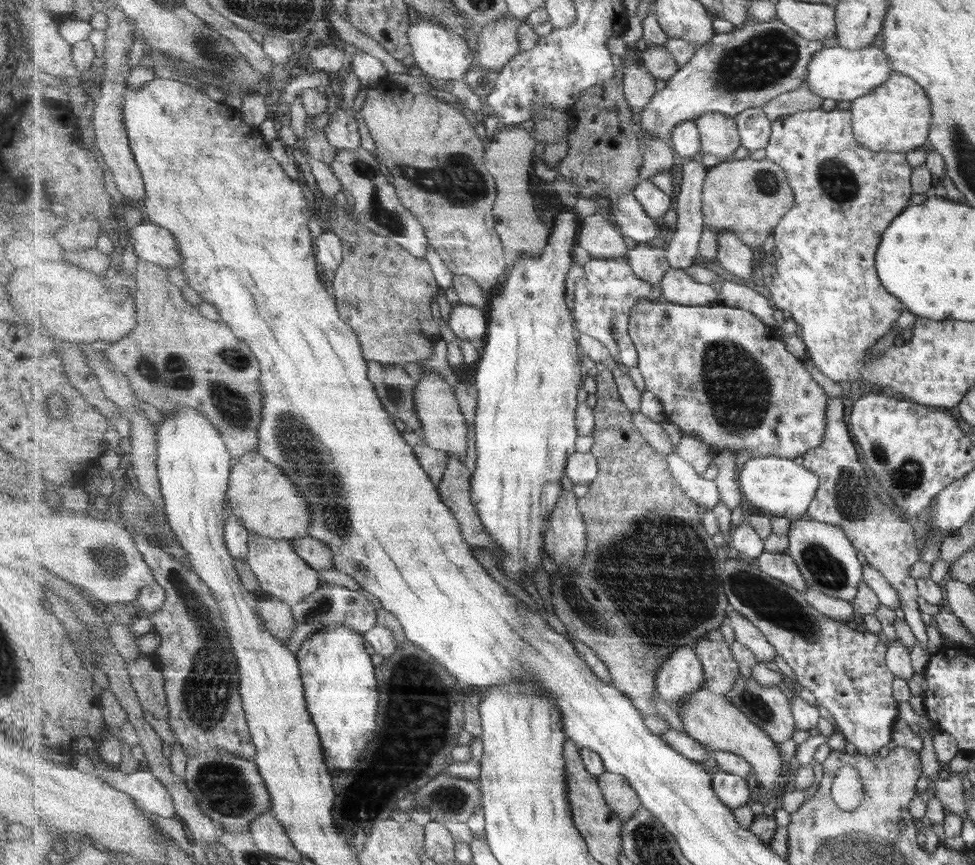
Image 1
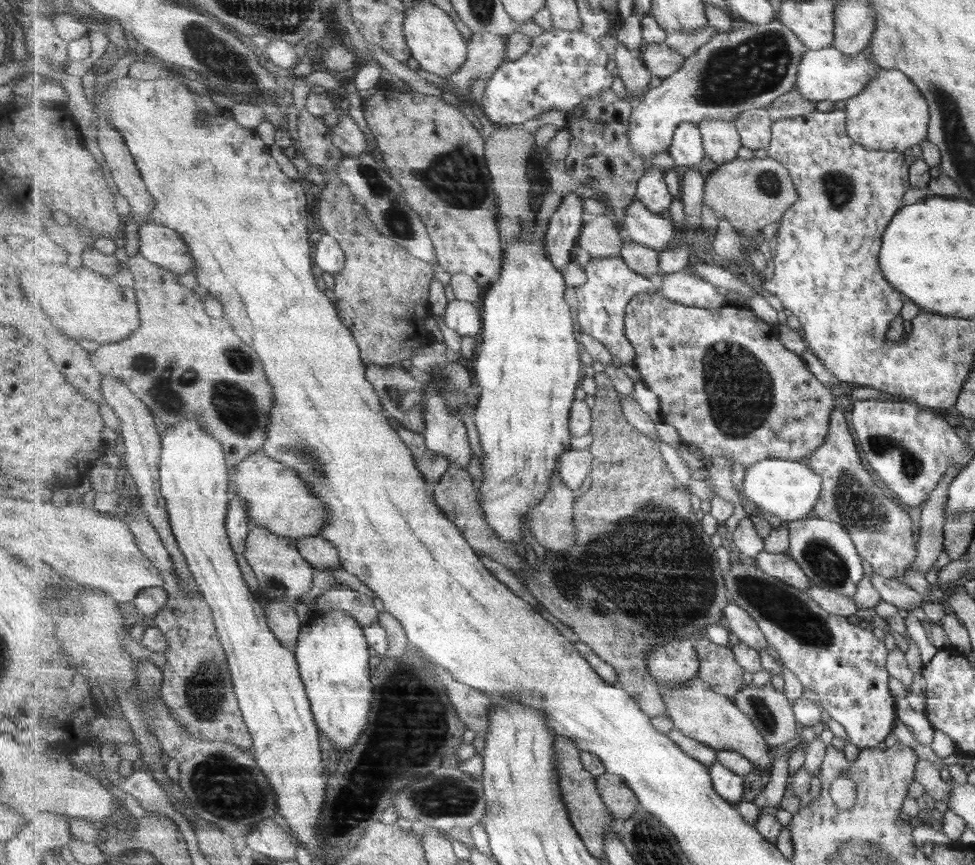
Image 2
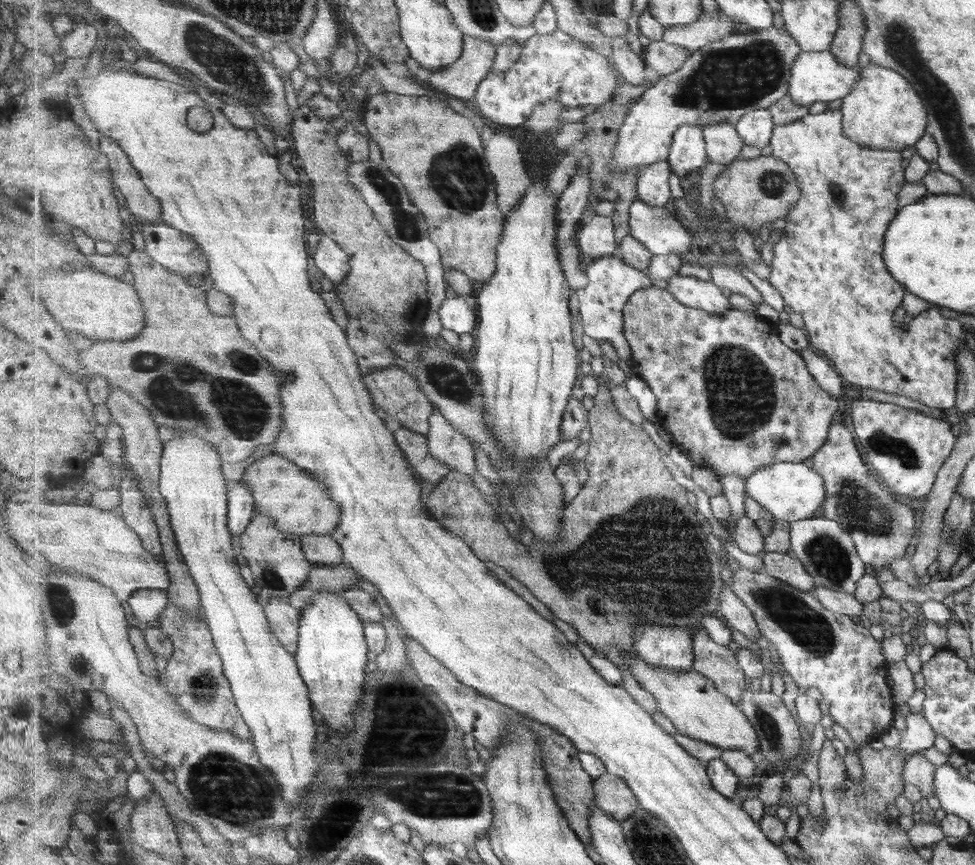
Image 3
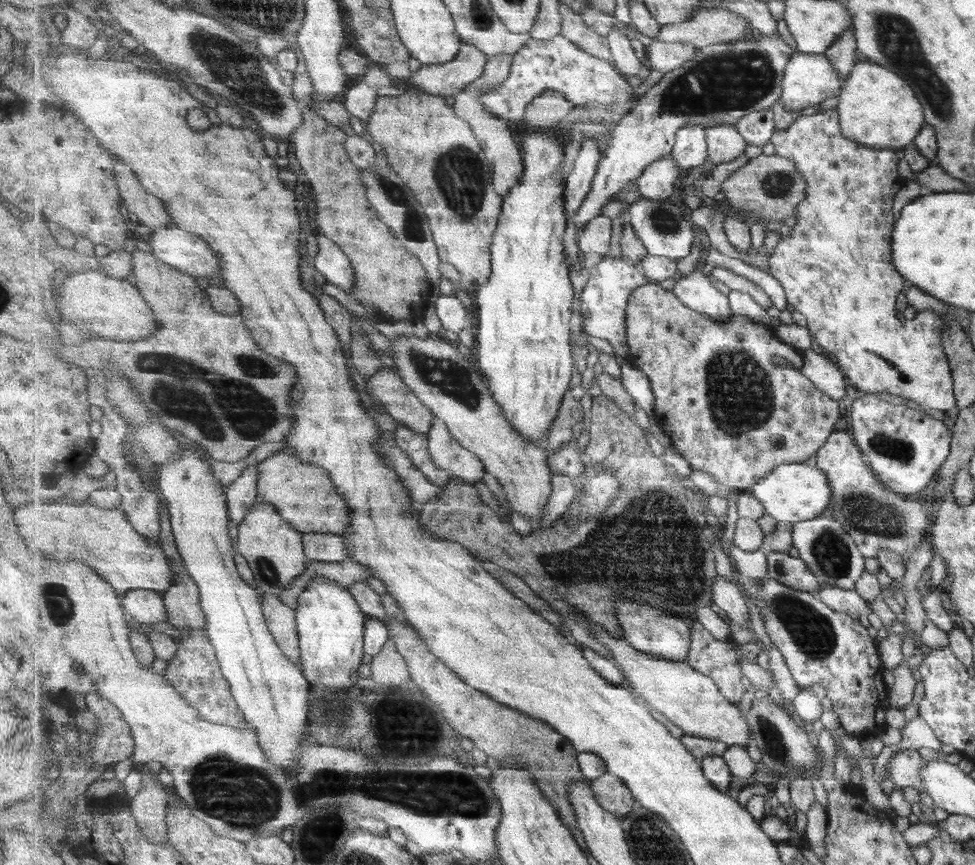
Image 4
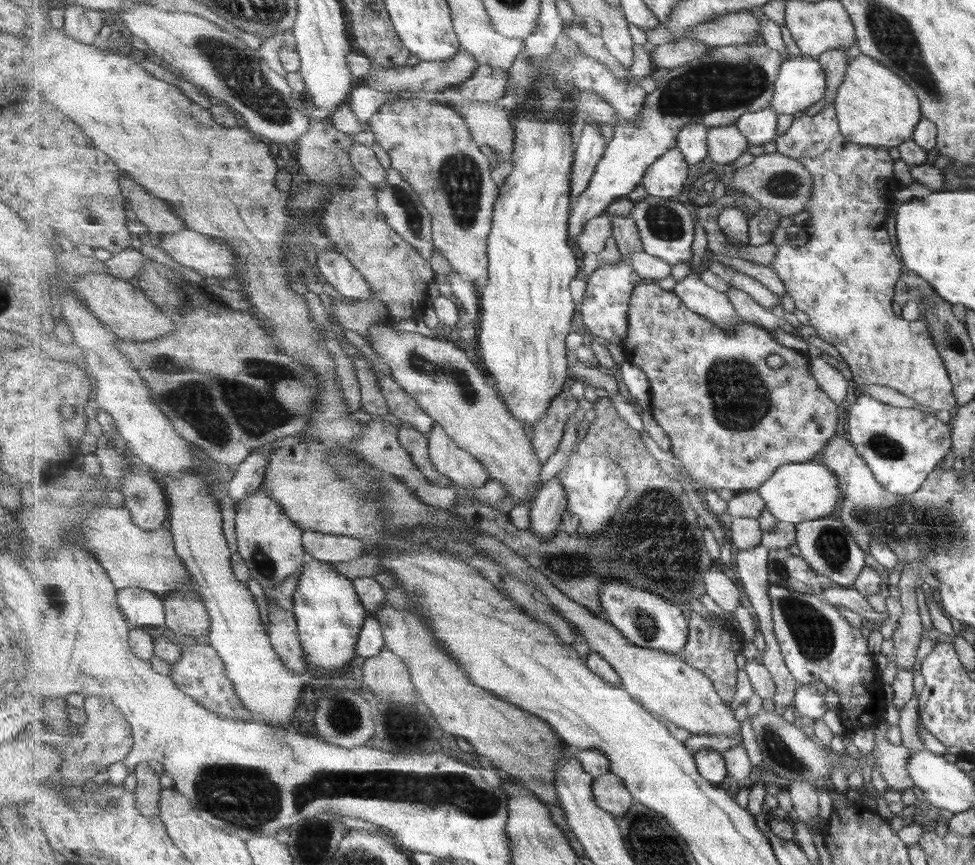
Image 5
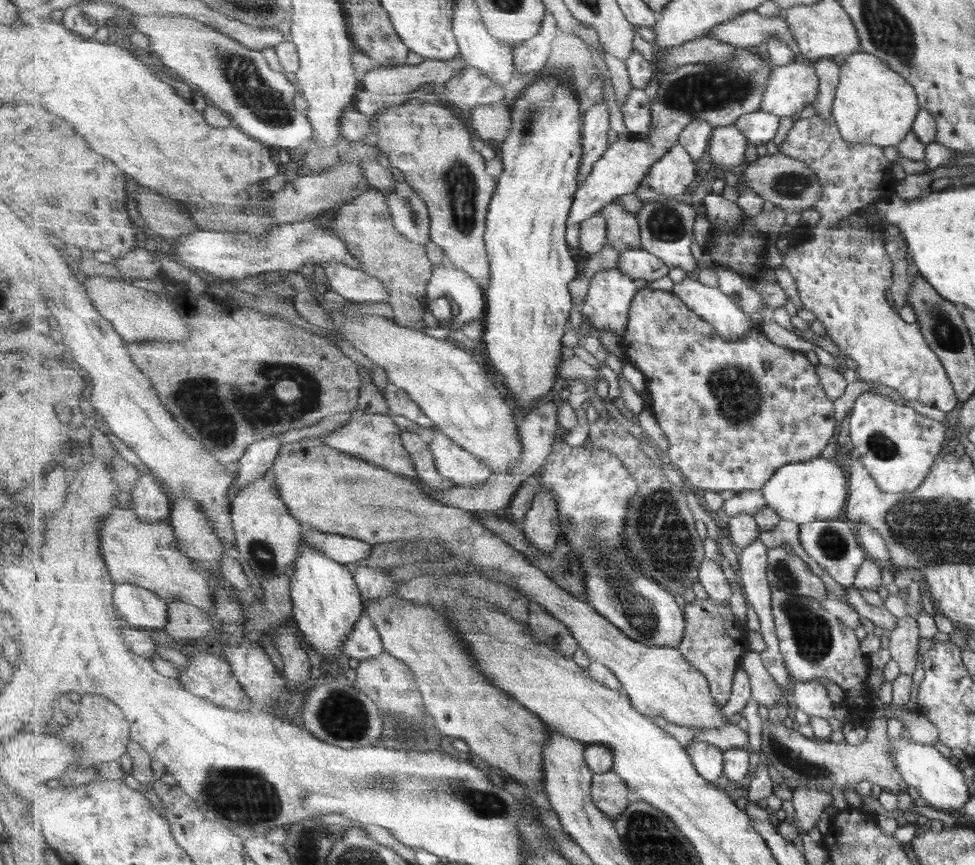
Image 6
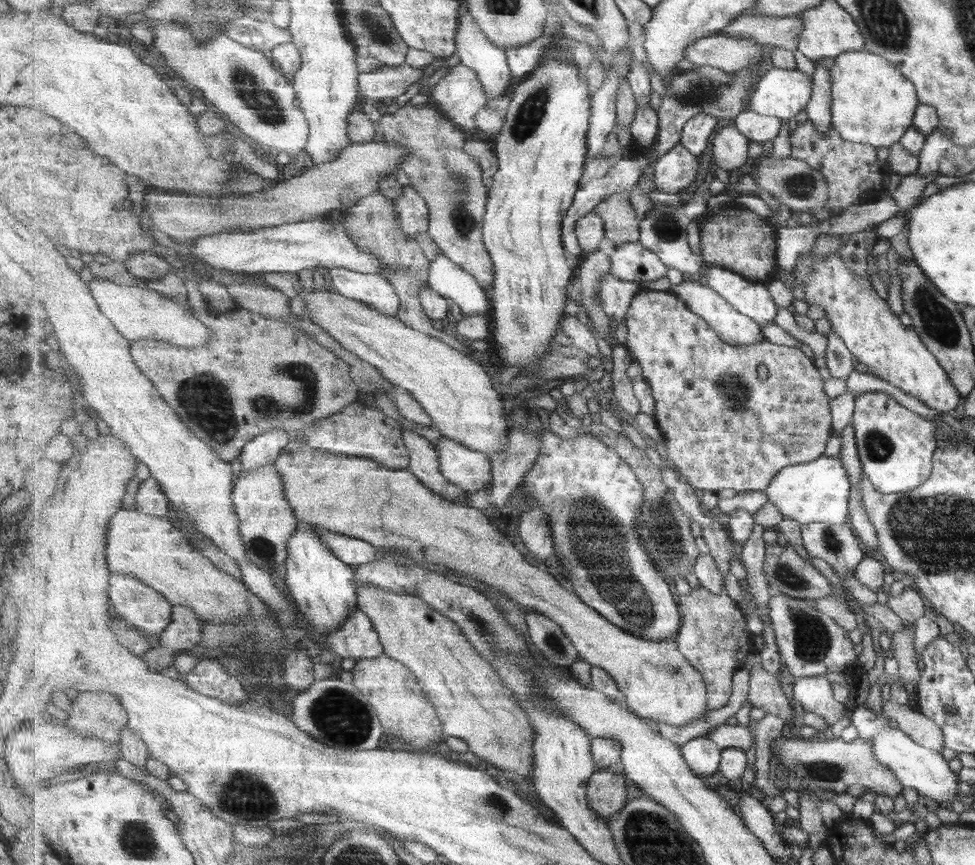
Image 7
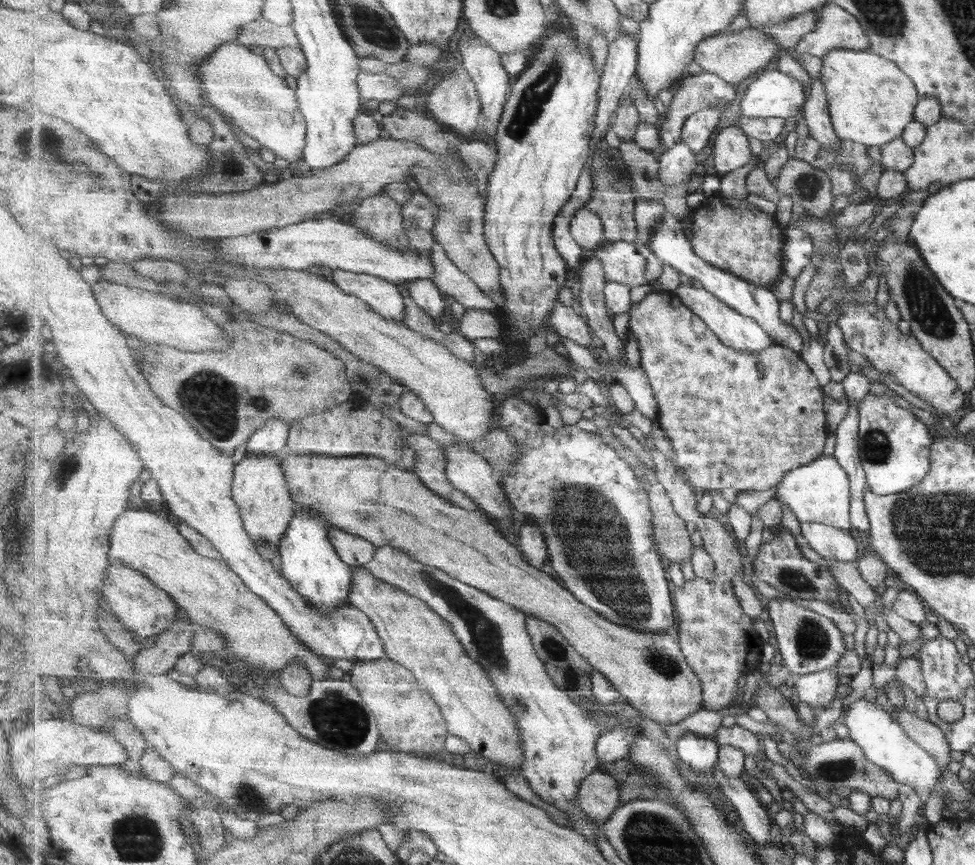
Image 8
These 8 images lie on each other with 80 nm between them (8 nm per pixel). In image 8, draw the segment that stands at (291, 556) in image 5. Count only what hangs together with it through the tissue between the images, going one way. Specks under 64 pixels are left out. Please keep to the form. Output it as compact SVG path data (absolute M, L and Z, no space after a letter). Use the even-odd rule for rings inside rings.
M246 452L246 456L236 465L234 471L233 498L239 504L245 528L265 560L280 557L281 541L288 531L298 504L288 487L282 457L284 457L283 453L257 456Z

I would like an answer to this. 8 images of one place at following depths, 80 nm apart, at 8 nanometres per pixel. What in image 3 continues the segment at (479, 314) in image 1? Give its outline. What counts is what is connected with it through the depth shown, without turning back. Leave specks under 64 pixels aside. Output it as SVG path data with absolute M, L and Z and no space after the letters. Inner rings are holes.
M447 298L441 305L439 314L444 328L456 332L458 335L472 333L473 321L477 324L477 314L473 316L472 301L466 298Z

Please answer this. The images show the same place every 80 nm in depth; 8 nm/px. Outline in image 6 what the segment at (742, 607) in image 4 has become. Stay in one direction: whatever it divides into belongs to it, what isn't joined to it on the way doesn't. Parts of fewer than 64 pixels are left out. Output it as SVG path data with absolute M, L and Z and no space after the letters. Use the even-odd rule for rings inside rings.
M704 558L700 566L700 584L717 604L728 604L733 596L733 588L723 574L718 560Z

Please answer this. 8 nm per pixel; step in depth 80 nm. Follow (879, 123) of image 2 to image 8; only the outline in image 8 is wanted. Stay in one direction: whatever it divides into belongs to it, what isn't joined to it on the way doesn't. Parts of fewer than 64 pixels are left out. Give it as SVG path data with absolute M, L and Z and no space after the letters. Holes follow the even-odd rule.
M833 49L820 58L823 67L819 72L827 101L829 120L839 140L858 142L865 146L881 146L900 136L905 125L912 120L918 101L914 84L895 64L871 51Z

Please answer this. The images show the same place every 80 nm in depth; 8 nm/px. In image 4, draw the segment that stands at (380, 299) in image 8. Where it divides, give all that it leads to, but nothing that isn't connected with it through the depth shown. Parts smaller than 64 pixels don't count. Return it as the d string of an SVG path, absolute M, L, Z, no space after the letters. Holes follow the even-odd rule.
M316 234L318 253L313 258L316 270L319 271L330 284L351 295L356 283L355 269L350 258L333 240Z

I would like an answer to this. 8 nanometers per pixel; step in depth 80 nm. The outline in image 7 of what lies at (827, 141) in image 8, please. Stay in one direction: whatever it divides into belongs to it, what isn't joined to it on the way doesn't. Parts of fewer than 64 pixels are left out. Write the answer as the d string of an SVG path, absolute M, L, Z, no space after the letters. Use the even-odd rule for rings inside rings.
M821 65L815 67L812 74L813 94L806 112L821 134L826 133L830 125L830 88L832 85L829 69Z

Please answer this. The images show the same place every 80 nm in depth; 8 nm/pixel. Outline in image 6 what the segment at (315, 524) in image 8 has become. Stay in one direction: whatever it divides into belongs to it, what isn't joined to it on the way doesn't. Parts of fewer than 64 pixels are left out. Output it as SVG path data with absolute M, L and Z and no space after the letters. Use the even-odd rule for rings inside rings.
M302 539L300 557L291 571L293 616L306 643L331 660L343 655L343 645L366 612L356 576L348 565L333 560Z

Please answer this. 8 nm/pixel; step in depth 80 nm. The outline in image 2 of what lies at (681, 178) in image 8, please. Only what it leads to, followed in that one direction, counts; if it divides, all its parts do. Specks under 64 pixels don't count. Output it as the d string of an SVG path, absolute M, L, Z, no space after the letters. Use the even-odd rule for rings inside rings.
M647 163L646 174L639 182L637 199L641 200L651 212L663 212L673 202L674 197L671 196L667 182L665 182L665 172L667 170Z

